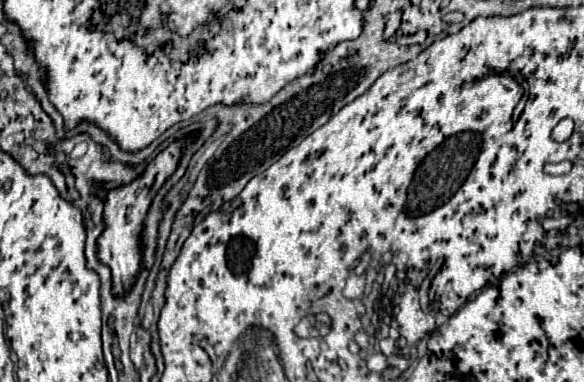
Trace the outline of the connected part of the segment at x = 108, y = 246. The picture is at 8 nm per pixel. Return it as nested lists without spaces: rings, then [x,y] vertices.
[[[189,139],[171,143],[165,151],[161,151],[145,169],[143,177],[135,179],[127,189],[113,189],[113,191],[99,191],[101,197],[107,197],[107,233],[99,237],[99,261],[105,263],[113,271],[113,293],[123,293],[123,285],[135,277],[141,269],[141,245],[139,245],[139,229],[143,229],[143,217],[151,205],[151,199],[159,191],[159,187],[167,181],[167,177],[177,169],[181,147]]]

